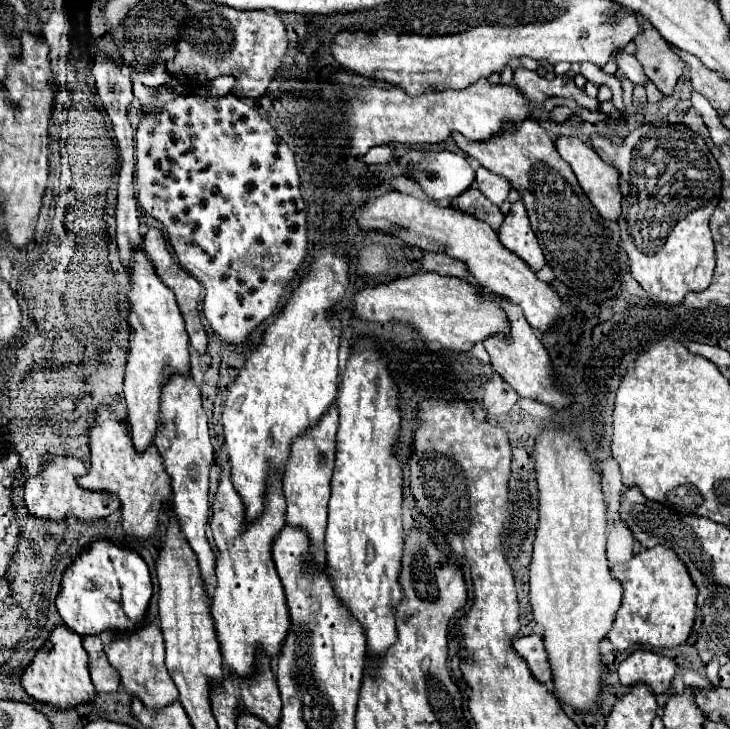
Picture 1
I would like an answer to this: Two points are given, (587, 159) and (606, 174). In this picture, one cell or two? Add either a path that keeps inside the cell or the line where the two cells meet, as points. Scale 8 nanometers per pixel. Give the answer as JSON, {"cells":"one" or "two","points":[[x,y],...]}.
{"cells":"one","points":[[598,166]]}

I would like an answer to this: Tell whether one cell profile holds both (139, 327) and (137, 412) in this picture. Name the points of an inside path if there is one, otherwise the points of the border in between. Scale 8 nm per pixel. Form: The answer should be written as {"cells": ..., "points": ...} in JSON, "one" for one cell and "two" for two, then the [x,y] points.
{"cells":"one","points":[[138,411]]}

